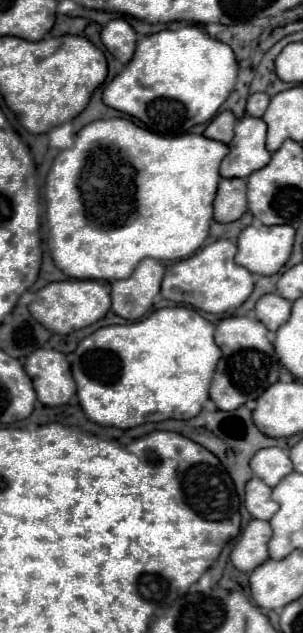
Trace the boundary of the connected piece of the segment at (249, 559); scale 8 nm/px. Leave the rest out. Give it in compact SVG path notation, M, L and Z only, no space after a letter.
M250 520L248 526L242 530L238 544L234 546L230 560L240 572L252 572L260 562L266 562L268 556L268 542L272 538L272 528L264 520Z

